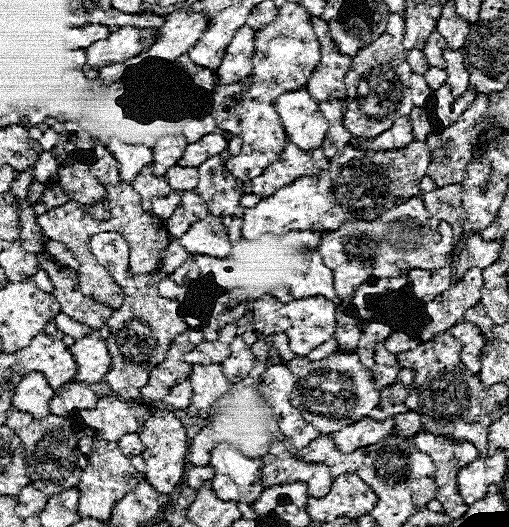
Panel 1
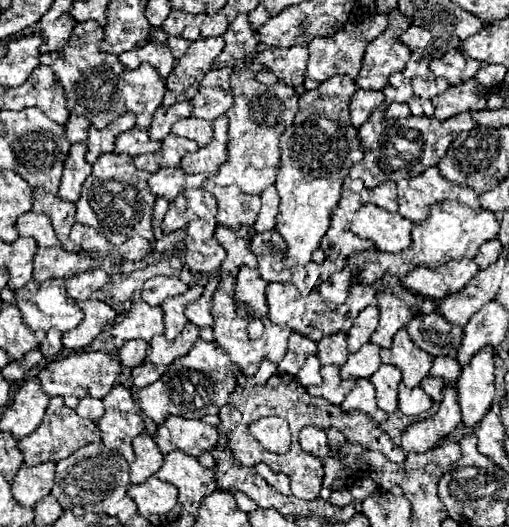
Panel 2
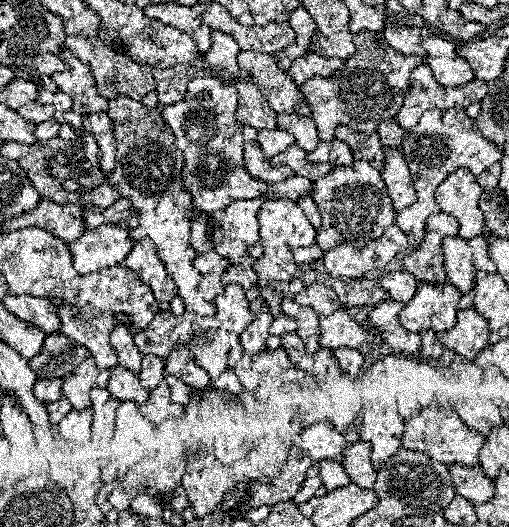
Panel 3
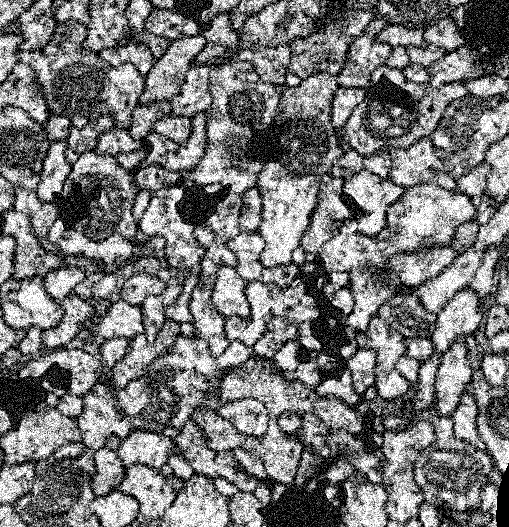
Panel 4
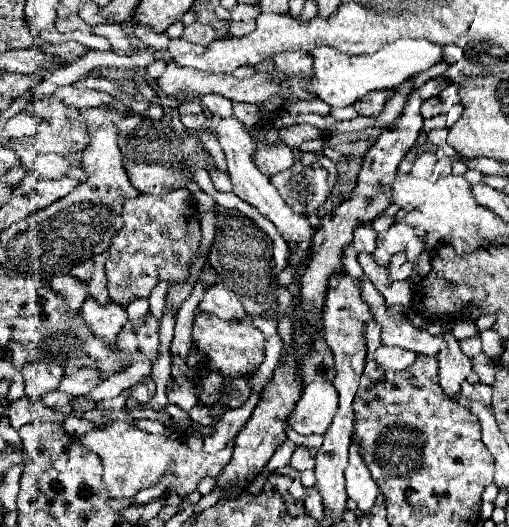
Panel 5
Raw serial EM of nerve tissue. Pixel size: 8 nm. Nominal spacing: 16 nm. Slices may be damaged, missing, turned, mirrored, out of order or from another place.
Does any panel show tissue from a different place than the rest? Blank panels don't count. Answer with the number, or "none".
5

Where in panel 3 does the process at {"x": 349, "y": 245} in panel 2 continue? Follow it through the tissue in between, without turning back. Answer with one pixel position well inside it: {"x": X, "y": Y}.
{"x": 144, "y": 259}

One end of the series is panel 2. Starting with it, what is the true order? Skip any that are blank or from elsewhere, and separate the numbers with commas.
2, 4, 1, 3

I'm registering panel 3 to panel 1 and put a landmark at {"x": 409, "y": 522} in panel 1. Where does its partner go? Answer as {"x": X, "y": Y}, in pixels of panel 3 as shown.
{"x": 488, "y": 136}

